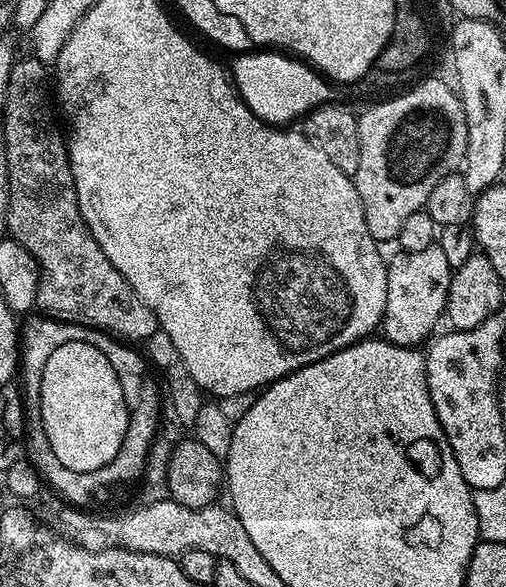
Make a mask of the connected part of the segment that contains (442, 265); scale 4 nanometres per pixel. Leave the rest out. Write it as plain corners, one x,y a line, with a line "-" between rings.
440,244
426,248
424,252
397,252
394,258
388,259
385,275
387,304
380,324
383,337
385,341
394,342
397,346
420,347
420,342
424,343
438,329
437,321
440,318
442,321
445,314
451,277
447,255

